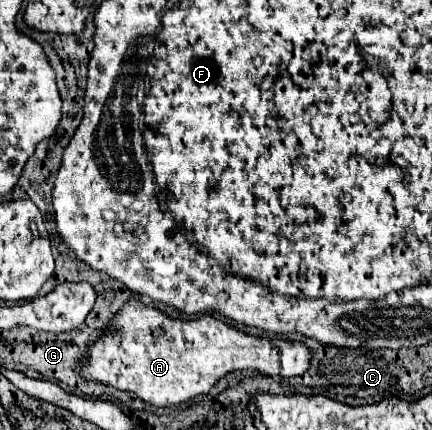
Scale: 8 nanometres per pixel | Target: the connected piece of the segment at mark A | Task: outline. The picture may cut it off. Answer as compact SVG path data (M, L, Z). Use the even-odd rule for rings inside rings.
M130 299L114 315L108 329L110 329L110 333L100 337L92 345L92 349L88 353L88 363L84 363L80 367L80 375L86 379L98 379L106 385L114 385L116 389L122 389L122 391L132 391L142 401L146 401L150 405L160 405L160 407L178 405L178 403L184 403L196 395L204 395L228 373L252 369L262 375L294 377L294 375L302 375L308 369L308 361L310 361L310 351L302 343L290 343L290 341L282 341L282 339L274 339L274 341L254 339L252 335L240 333L240 331L228 327L222 319L216 319L212 315L202 315L198 319L170 319L166 313L162 313L154 307L142 305L138 299Z

